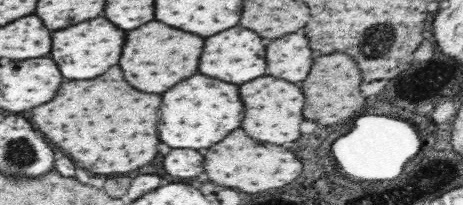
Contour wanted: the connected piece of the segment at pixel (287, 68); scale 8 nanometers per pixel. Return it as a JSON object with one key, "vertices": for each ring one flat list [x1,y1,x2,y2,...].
{"vertices":[[288,34,266,46,268,74,288,82,306,80,312,66,312,50,300,34]]}

